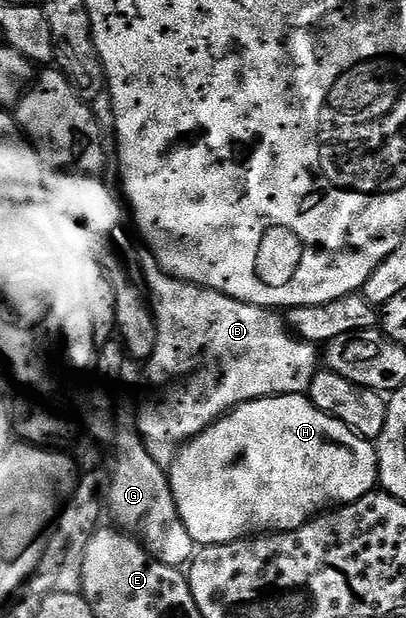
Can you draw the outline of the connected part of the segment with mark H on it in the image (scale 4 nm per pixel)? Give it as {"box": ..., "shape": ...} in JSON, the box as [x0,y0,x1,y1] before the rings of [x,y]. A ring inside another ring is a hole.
{"box":[169,395,379,546],"shape":[[[306,395],[297,396],[266,396],[260,400],[250,400],[248,404],[240,404],[231,409],[227,415],[222,416],[216,424],[210,424],[200,436],[195,436],[187,441],[179,450],[174,464],[169,468],[169,479],[173,498],[177,502],[177,510],[185,522],[185,528],[195,539],[196,545],[210,546],[213,544],[232,544],[235,540],[254,538],[260,534],[274,534],[277,532],[292,532],[303,524],[307,524],[316,516],[334,510],[344,504],[357,502],[361,497],[376,491],[379,482],[377,470],[377,454],[375,445],[364,436],[358,436],[349,426],[345,426],[337,418],[317,410],[315,403]]]}

